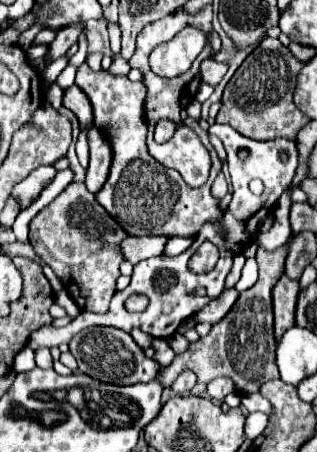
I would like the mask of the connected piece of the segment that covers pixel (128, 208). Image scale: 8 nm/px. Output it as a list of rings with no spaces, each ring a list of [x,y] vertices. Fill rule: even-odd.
[[[87,64],[79,66],[75,84],[87,94],[93,106],[95,126],[103,128],[113,144],[111,174],[95,198],[129,232],[129,236],[195,236],[203,224],[219,222],[223,218],[217,206],[219,200],[215,200],[209,192],[215,176],[221,172],[221,162],[209,142],[209,134],[199,126],[197,120],[187,118],[185,126],[199,134],[211,154],[213,164],[209,180],[199,188],[191,188],[177,172],[161,166],[147,154],[143,122],[129,124],[129,108],[143,108],[143,88],[137,88],[127,76],[117,76],[107,70],[93,72]]]

